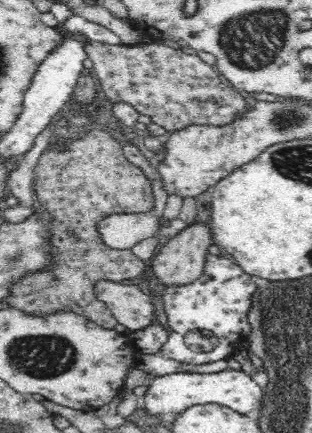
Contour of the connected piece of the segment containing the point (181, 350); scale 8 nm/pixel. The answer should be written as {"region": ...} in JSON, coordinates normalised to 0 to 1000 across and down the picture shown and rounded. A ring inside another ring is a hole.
{"region":[[[657,589],[657,626],[651,635],[612,654],[606,663],[567,663],[567,667],[529,667],[522,681],[522,718],[542,746],[535,764],[535,792],[522,797],[522,811],[510,815],[529,829],[561,829],[574,838],[689,838],[689,834],[734,834],[734,820],[753,801],[766,801],[766,788],[792,778],[798,746],[792,723],[804,709],[798,681],[811,677],[817,654],[811,640],[792,635],[760,617],[760,607],[715,589]],[[619,760],[663,760],[696,783],[702,797],[689,801],[689,815],[619,815],[599,792],[593,774]]]}

